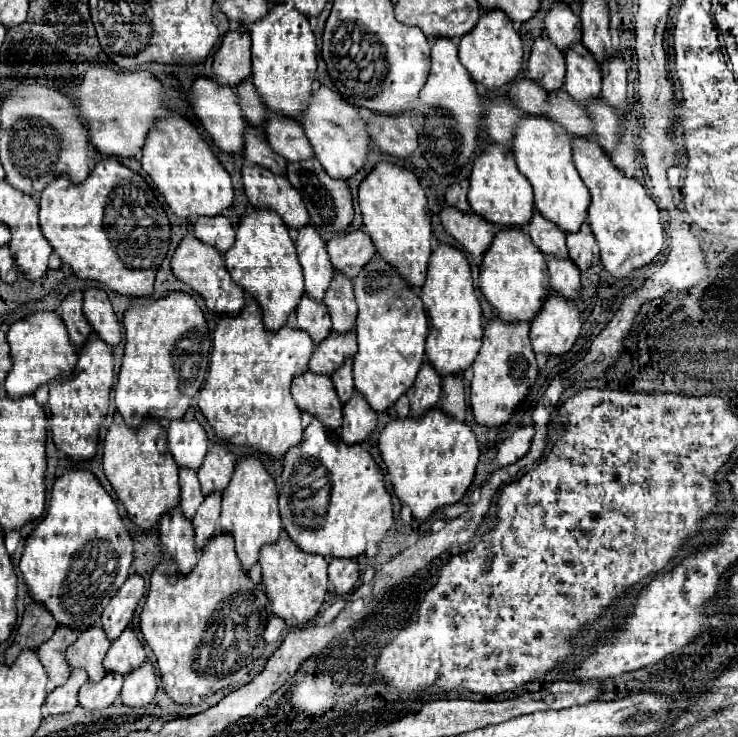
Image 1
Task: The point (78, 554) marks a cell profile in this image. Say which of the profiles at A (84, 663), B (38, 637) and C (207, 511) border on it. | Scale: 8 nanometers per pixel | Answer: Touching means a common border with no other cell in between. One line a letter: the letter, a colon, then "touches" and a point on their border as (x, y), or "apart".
A: touches (88, 628)
B: touches (47, 610)
C: apart

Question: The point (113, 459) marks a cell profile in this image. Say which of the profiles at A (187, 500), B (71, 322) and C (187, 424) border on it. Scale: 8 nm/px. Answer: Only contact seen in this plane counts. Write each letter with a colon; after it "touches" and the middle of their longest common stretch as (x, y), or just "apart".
A: touches (179, 487)
B: apart
C: touches (169, 451)

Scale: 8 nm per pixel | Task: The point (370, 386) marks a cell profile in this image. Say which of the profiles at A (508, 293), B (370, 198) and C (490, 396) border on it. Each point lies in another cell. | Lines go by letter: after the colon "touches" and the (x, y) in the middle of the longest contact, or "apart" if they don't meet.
A: apart
B: touches (397, 272)
C: apart

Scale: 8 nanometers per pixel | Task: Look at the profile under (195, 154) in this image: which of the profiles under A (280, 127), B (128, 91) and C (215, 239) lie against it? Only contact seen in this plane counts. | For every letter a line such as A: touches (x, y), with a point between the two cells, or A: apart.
A: apart
B: touches (147, 135)
C: touches (206, 216)

